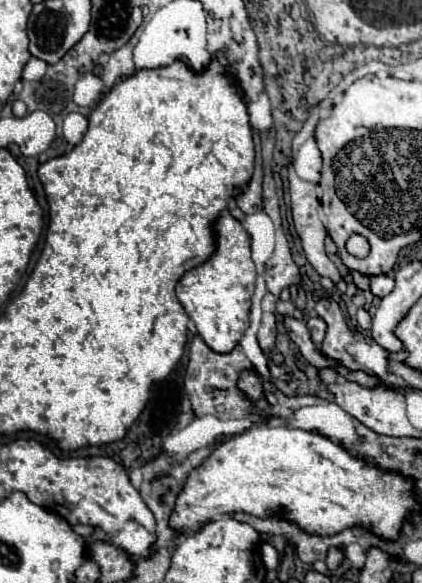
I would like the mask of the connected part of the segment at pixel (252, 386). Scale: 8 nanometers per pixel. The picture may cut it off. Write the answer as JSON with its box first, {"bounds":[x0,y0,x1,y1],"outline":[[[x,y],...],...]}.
{"bounds":[239,372,263,400],"outline":[[[243,372],[243,376],[239,378],[239,388],[243,388],[243,392],[247,392],[247,396],[251,400],[261,400],[263,398],[263,380],[257,372]]]}

